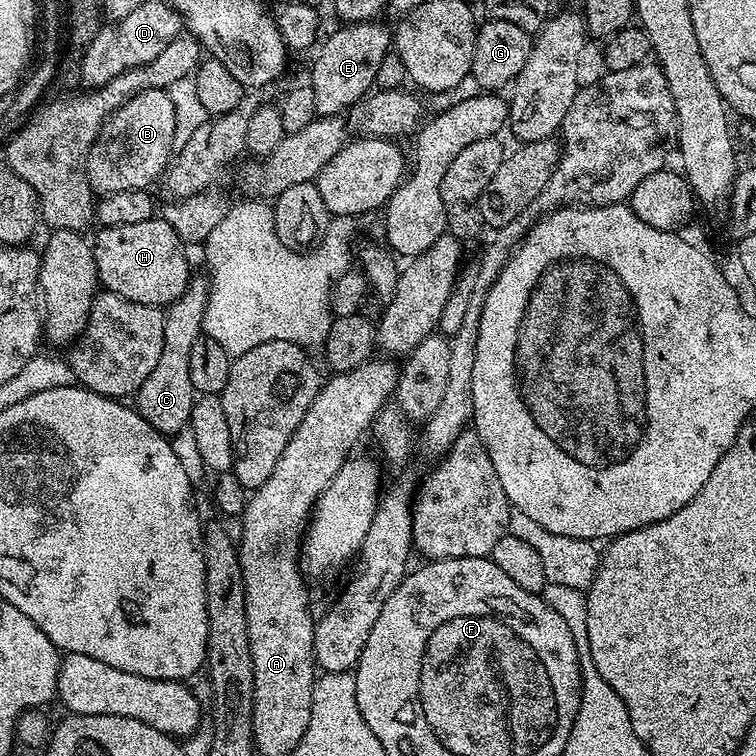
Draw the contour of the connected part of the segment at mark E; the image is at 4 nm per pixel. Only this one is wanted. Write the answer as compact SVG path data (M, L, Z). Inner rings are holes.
M379 19L348 22L340 26L344 28L330 33L329 36L327 33L319 41L315 49L316 57L312 60L310 77L317 117L347 113L347 108L348 111L355 109L373 91L378 78L378 66L382 66L382 58L390 54L394 44L393 29L380 23Z

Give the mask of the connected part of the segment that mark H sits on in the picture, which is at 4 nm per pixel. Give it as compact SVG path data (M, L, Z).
M153 218L142 222L130 222L122 226L101 227L100 233L94 236L94 251L96 253L96 274L99 283L107 291L118 294L130 302L142 302L167 306L174 303L186 290L190 279L188 272L188 256L184 253L186 244L180 240L174 228L163 218Z

